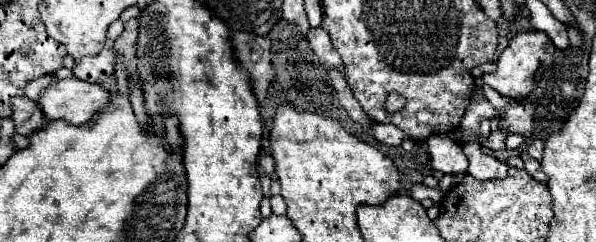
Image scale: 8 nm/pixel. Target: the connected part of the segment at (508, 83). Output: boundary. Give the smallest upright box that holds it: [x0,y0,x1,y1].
[482,32,554,98]

